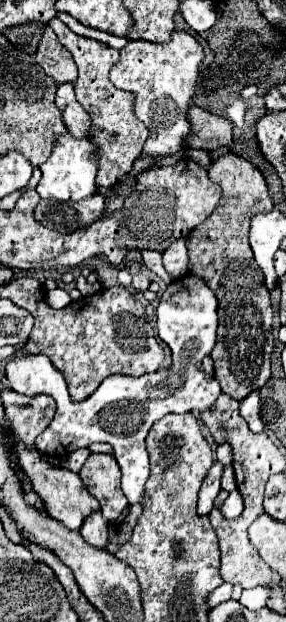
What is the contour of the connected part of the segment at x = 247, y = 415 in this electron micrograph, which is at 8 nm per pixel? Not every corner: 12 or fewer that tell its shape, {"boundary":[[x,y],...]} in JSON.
{"boundary":[[258,390],[240,400],[240,416],[262,432]]}

